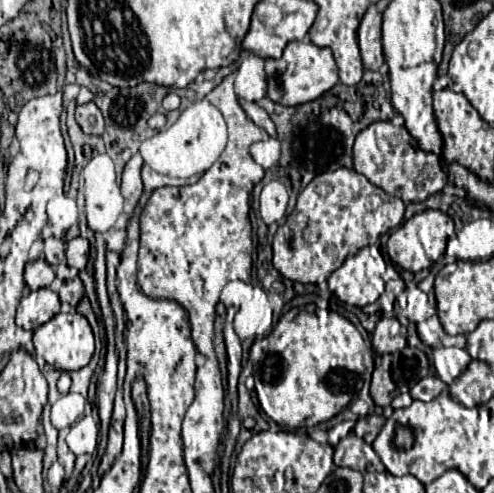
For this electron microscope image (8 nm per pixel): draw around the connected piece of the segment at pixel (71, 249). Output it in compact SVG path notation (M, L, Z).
M81 235L67 243L67 263L75 269L85 269L89 257L89 241Z

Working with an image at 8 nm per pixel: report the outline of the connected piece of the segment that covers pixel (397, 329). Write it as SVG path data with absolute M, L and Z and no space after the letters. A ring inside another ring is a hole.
M383 317L373 331L373 349L383 353L400 352L407 345L407 329L395 317Z

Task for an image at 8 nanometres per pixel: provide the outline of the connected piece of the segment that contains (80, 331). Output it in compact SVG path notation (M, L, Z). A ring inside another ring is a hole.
M77 311L59 313L51 321L37 327L33 333L33 345L35 345L35 353L39 359L43 359L45 363L49 363L61 371L75 371L75 369L89 365L89 361L95 353L95 341L93 341L91 325Z

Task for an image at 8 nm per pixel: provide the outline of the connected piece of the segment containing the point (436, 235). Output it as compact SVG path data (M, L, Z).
M425 209L423 213L413 215L409 221L405 221L401 227L397 227L389 241L387 241L387 253L395 265L407 271L421 271L431 267L443 253L451 235L455 235L455 225L452 218L443 211L437 209Z

